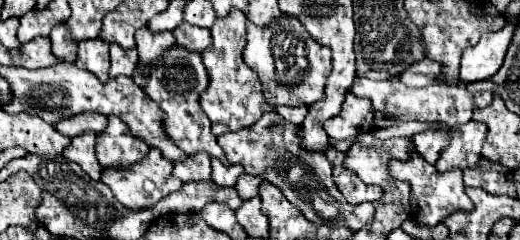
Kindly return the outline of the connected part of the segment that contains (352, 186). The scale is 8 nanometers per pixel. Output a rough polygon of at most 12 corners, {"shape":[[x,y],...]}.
{"shape":[[330,149],[334,183],[350,205],[382,197],[380,187],[366,185],[342,167],[342,153]]}

